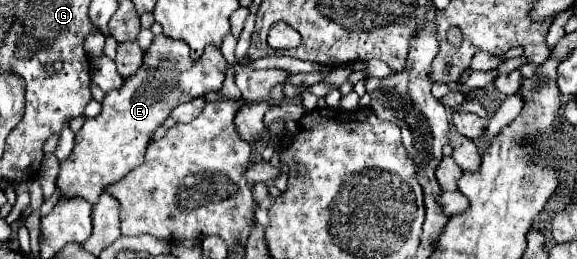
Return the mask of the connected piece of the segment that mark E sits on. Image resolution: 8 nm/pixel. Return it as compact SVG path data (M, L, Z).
M155 36L153 44L145 52L143 66L137 74L129 76L119 90L105 94L103 110L95 118L85 118L83 128L75 134L75 148L67 160L61 162L57 176L57 190L61 198L81 196L95 204L101 192L127 176L133 168L143 162L145 148L171 108L181 102L189 102L207 92L217 92L223 86L227 72L225 58L219 48L207 46L207 52L197 62L189 58L189 46L181 40L167 36Z

